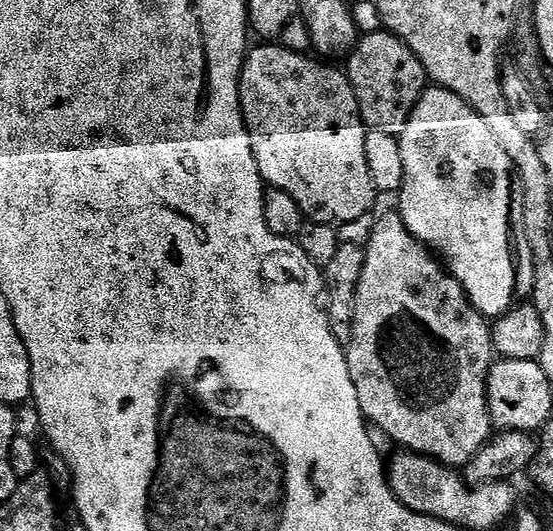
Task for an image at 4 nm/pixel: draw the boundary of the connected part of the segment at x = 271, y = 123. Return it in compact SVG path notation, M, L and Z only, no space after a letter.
M282 45L259 46L263 47L252 46L244 58L243 71L239 75L239 100L243 106L243 119L247 123L247 136L251 139L253 157L257 161L259 176L263 178L264 184L268 188L289 193L289 197L293 197L293 201L297 201L297 205L301 205L304 220L312 223L342 225L349 221L357 221L357 217L372 214L371 206L375 203L377 192L369 177L369 161L365 161L365 137L368 128L363 126L363 118L359 115L359 102L355 96L355 90L351 87L350 79L340 68L338 71L335 67L326 67L328 65L326 62L320 61L310 54L298 55L296 51L290 51L289 48Z

